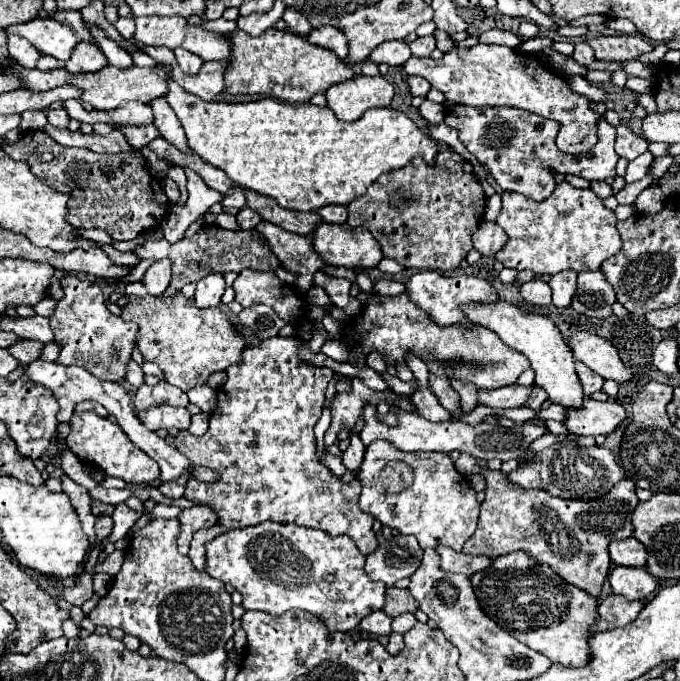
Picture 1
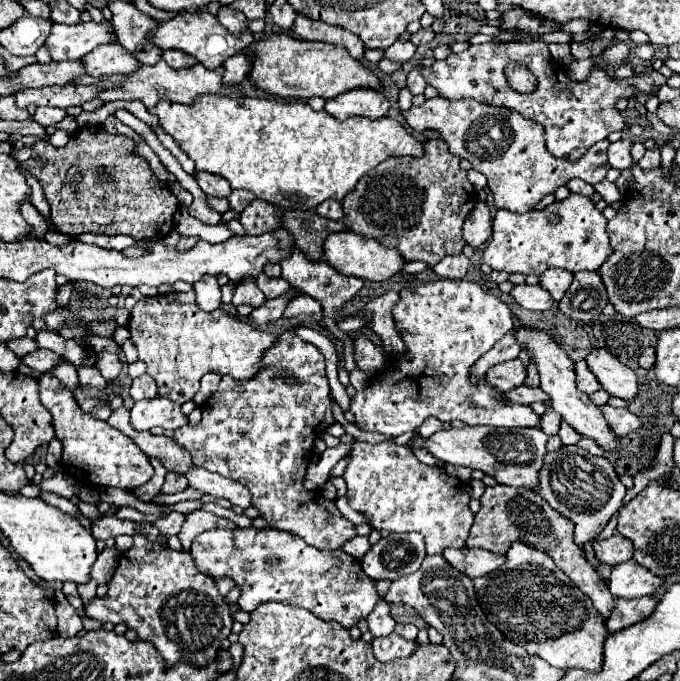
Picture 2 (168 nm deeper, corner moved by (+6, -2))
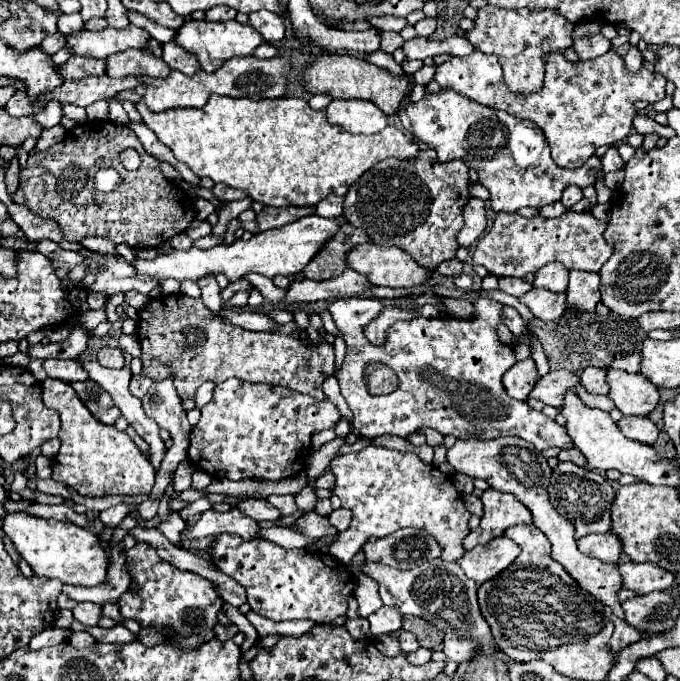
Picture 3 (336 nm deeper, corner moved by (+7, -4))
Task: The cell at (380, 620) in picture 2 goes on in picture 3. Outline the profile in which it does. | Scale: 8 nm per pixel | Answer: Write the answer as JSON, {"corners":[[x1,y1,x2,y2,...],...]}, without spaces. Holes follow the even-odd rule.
{"corners":[[383,606,377,612,373,612,369,618,371,624,371,634,373,636,381,636,381,634,391,634,401,630,401,614,397,608,391,606]]}

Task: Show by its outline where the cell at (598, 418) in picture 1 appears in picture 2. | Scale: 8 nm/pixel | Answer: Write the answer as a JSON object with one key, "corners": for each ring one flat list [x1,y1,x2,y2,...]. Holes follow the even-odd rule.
{"corners":[[606,404,600,410,606,416,608,424,612,424,612,430,618,436,628,436,628,434,638,432,642,428,642,420,636,414,632,414,630,410,626,410,626,408,612,408,612,406]]}

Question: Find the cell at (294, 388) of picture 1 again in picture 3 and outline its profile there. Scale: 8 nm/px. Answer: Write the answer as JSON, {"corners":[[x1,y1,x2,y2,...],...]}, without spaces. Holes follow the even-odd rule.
{"corners":[[229,378,215,386,213,400,201,408,201,420,191,428,189,444,189,462,197,470,205,470,211,478,229,478,243,480,257,476,275,481,277,478,293,476,293,472,303,470,301,458,307,458,311,452,311,436,319,430,335,428,341,414,329,400,315,400,307,394,289,392,283,386,269,384,249,384,237,378]]}

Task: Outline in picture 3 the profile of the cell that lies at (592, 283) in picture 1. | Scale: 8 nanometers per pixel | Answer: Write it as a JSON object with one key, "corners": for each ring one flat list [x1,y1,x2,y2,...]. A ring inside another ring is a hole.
{"corners":[[573,270,569,274,567,312,593,312,597,302,601,300,599,284,601,284,599,274]]}

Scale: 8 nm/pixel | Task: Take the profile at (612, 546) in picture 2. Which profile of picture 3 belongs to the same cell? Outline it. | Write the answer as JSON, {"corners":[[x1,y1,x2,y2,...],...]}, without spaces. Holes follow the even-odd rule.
{"corners":[[613,532,589,534,581,540,577,540,577,546,583,554,609,562,609,564,617,564,623,554,623,544,619,544,619,538]]}

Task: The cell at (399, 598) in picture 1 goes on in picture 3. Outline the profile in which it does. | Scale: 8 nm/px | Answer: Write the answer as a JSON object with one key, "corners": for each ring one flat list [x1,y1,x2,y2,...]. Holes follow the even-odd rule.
{"corners":[[403,616,403,630,413,632,419,640,419,646,423,648,437,648,443,642,441,632,433,624,415,616]]}

